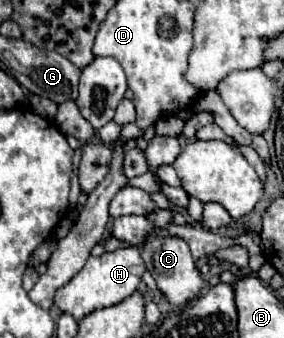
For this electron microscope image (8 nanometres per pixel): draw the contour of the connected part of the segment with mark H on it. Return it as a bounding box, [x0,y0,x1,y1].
[55,247,145,321]

